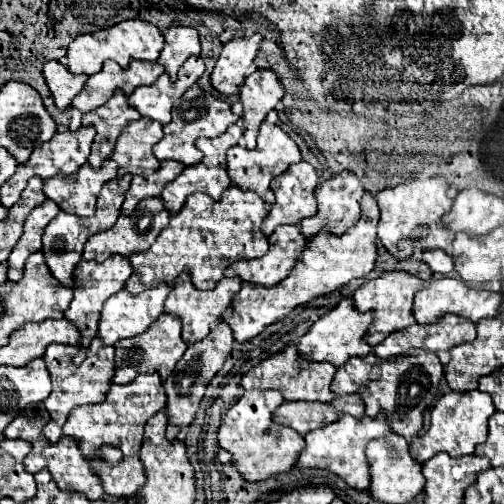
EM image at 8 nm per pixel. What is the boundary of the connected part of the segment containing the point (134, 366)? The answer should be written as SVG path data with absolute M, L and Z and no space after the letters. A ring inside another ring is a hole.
M162 314L162 318L158 318L158 322L150 326L150 330L146 330L146 334L116 342L116 374L112 382L128 384L138 374L154 374L154 372L158 372L160 378L166 380L172 374L176 362L186 352L186 346L188 344L182 338L182 322L178 322L178 318L174 318L172 314Z

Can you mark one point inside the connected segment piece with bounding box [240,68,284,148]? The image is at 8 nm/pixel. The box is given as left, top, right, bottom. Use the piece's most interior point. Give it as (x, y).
(262, 90)

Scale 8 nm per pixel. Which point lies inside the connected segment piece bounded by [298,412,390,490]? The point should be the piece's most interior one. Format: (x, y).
(341, 447)

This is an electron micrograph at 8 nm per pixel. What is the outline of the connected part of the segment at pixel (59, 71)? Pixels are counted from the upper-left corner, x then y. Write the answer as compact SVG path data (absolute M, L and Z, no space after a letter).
M50 60L44 66L44 78L46 84L52 90L54 102L60 110L66 110L72 102L72 98L84 88L84 82L88 80L86 74L72 74L64 64L58 60Z

